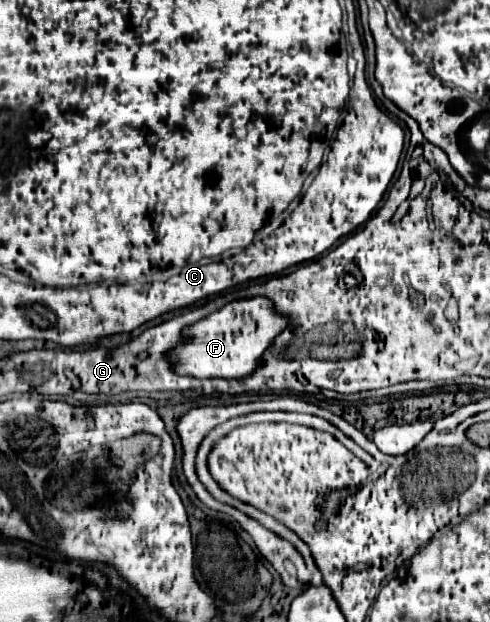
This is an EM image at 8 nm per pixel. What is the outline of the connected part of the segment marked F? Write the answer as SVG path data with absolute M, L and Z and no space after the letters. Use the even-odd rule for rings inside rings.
M267 297L237 299L197 323L183 327L181 343L167 353L167 359L177 375L195 379L243 379L263 365L263 353L289 325L291 319L277 313L273 301L267 301Z

